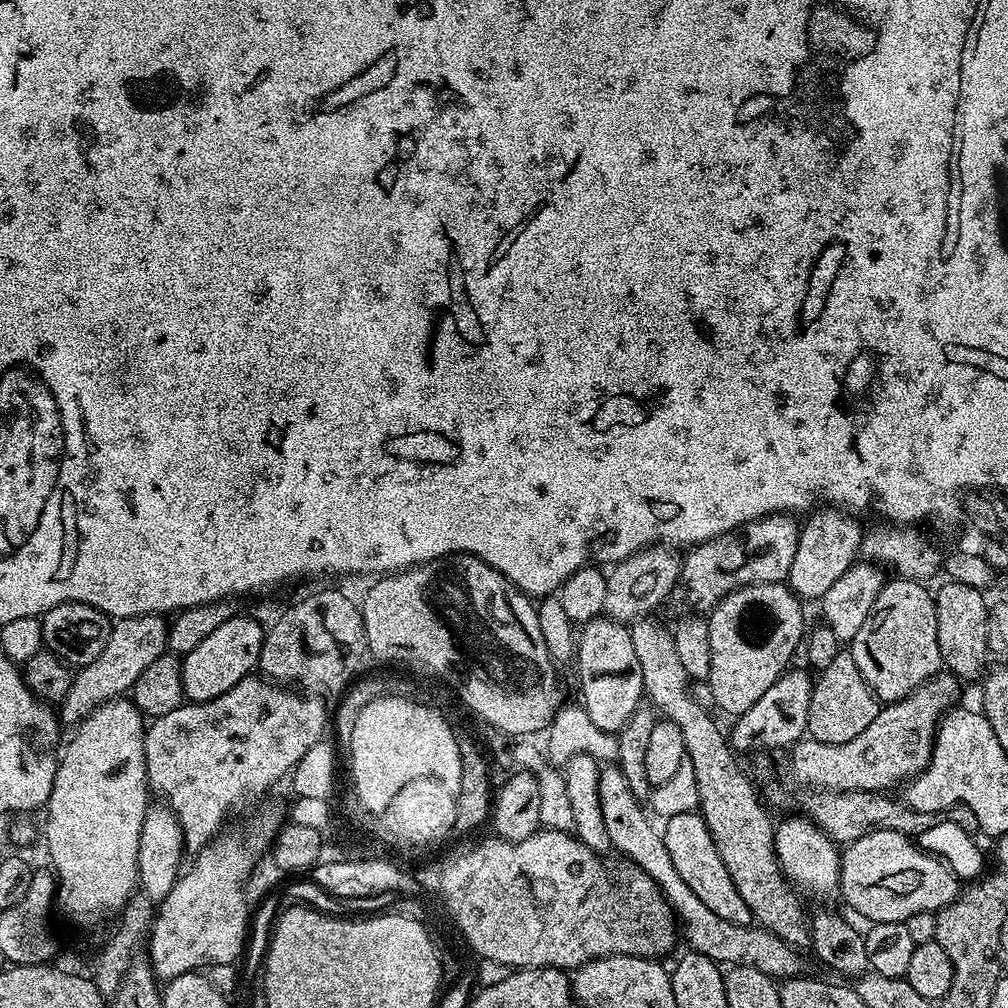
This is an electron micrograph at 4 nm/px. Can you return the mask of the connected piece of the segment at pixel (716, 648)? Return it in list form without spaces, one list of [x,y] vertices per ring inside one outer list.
[[[784,582],[746,584],[743,588],[728,592],[716,603],[706,620],[710,636],[710,670],[706,683],[713,692],[715,707],[719,711],[729,712],[729,717],[732,718],[740,716],[750,710],[750,706],[754,706],[754,702],[758,702],[758,698],[762,698],[762,694],[770,690],[770,686],[774,686],[780,673],[789,667],[788,659],[805,639],[803,607],[805,605],[800,597]]]

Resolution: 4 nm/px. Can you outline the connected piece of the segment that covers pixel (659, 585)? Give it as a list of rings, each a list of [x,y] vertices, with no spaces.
[[[653,546],[627,556],[607,573],[606,600],[603,615],[619,624],[631,625],[633,620],[647,617],[660,603],[672,595],[674,586],[680,577],[681,557],[675,556],[668,546]]]

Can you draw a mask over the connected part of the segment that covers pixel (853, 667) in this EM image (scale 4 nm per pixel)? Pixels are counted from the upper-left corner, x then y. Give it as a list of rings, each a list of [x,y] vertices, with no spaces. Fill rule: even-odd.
[[[841,650],[815,677],[810,698],[810,714],[808,715],[807,735],[818,742],[837,744],[850,742],[850,738],[858,738],[870,722],[879,714],[882,704],[876,695],[866,686],[866,678],[862,678],[862,670],[858,670],[858,662],[854,662],[851,651]]]

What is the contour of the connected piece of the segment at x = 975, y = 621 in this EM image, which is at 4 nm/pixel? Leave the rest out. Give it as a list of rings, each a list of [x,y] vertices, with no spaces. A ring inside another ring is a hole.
[[[945,582],[940,589],[935,589],[934,599],[936,601],[936,617],[938,618],[938,650],[943,667],[951,672],[957,680],[967,682],[967,680],[979,681],[985,675],[986,665],[990,660],[988,651],[986,626],[989,610],[989,601],[984,601],[985,593],[977,588],[955,582]]]

